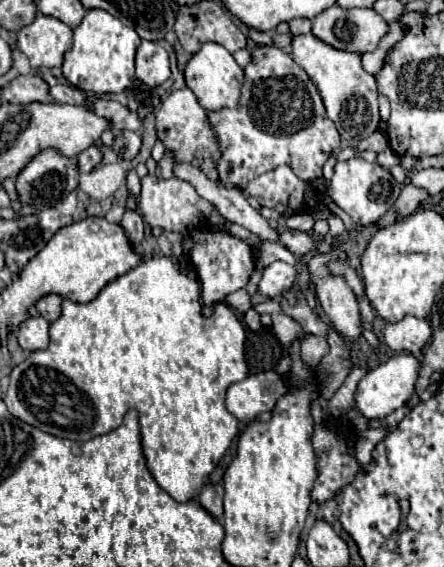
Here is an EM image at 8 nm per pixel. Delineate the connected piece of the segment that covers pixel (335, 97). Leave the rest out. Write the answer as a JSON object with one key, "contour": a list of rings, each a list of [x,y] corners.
{"contour":[[[311,33],[293,37],[291,47],[293,47],[293,53],[291,53],[293,59],[315,81],[323,97],[327,117],[337,125],[339,135],[349,143],[359,143],[361,139],[373,135],[381,123],[379,107],[377,107],[377,85],[375,85],[375,77],[363,71],[361,57],[357,53],[343,53],[343,51],[331,49],[331,45],[319,41]]]}

